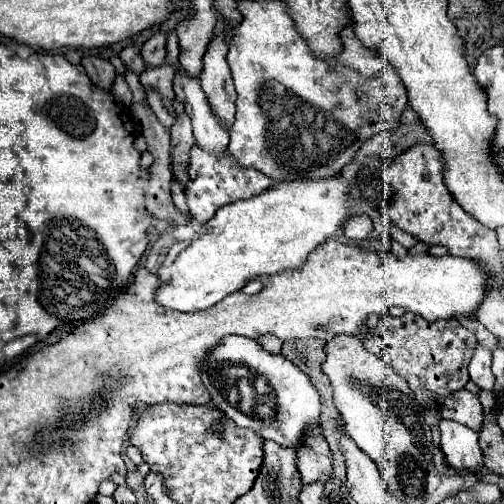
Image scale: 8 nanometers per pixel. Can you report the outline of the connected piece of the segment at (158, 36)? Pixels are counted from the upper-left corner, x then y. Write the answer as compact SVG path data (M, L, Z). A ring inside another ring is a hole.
M154 33L144 47L140 49L142 59L150 67L160 67L166 63L166 35L164 33Z

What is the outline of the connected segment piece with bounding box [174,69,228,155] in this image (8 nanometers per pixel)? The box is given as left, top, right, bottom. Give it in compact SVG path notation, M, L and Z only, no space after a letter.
M178 69L174 75L174 91L176 99L186 105L186 113L192 119L196 145L214 155L228 151L228 131L214 117L198 79L188 77L184 69Z

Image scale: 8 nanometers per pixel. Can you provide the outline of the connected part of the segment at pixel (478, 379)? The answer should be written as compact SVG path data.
M482 345L476 347L474 351L474 357L468 365L468 371L470 371L470 379L480 387L480 389L494 389L494 375L490 371L490 365L492 365L492 353L488 349L484 349Z

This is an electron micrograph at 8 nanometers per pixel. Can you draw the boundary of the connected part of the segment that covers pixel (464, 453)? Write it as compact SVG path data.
M450 419L440 421L442 433L442 451L446 461L456 469L472 471L482 465L482 451L478 445L478 433Z

